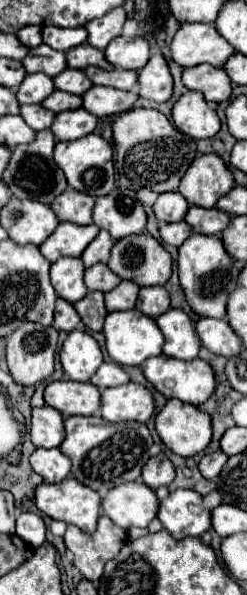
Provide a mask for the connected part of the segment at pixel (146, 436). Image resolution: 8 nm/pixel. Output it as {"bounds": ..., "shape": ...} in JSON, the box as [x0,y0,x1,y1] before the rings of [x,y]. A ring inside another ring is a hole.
{"bounds":[60,417,152,495],"shape":[[[68,417],[66,439],[60,451],[72,459],[72,475],[90,489],[106,495],[116,485],[136,481],[150,459],[152,435],[146,425],[136,421],[106,423],[102,417]]]}

